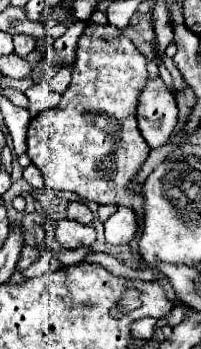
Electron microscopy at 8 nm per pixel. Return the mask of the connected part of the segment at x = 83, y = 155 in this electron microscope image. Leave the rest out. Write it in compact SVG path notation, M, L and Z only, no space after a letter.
M87 22L83 34L77 40L77 50L71 60L63 58L61 54L45 54L43 56L43 66L53 66L59 64L63 68L65 64L71 66L71 82L67 90L61 94L61 102L37 116L31 118L27 126L27 156L31 162L41 172L44 185L51 190L67 190L75 192L85 200L97 202L97 204L125 204L133 208L143 224L143 200L141 192L137 186L133 192L125 190L125 186L131 182L139 166L145 162L149 154L149 144L141 136L137 128L137 100L141 94L141 88L145 84L147 68L145 68L145 58L137 52L137 48L131 44L131 40L123 34L123 30L113 28L111 24L97 26L93 22Z

